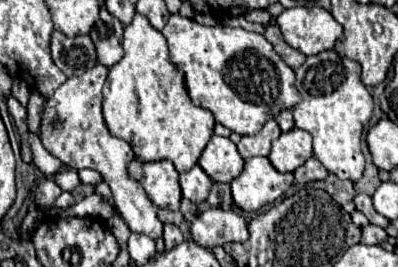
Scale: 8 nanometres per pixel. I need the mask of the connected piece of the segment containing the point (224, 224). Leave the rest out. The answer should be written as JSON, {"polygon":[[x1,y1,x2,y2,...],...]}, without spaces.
{"polygon":[[212,207,200,213,190,225,192,239,202,247,226,245,230,241,246,241,248,227,244,217,234,211,224,211,220,207]]}

